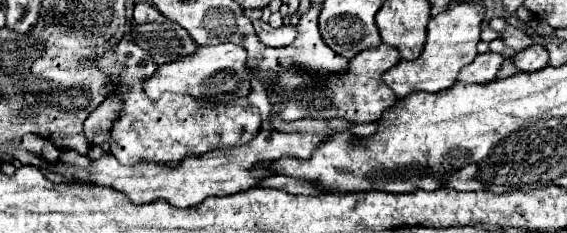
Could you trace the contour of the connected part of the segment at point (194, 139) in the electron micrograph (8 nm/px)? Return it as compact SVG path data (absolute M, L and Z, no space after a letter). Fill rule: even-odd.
M121 38L119 44L111 46L97 60L97 66L117 78L117 96L123 98L121 118L111 130L111 154L121 164L139 164L139 162L157 162L167 166L177 166L185 156L201 156L209 150L221 150L231 146L241 146L261 130L259 110L248 99L237 98L233 102L205 104L195 102L189 96L161 96L157 102L149 100L143 90L143 82L153 76L157 64L151 60L149 52Z

